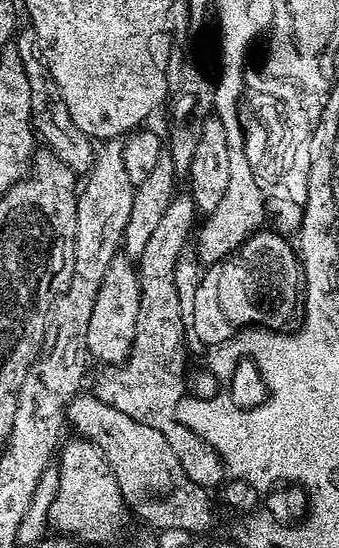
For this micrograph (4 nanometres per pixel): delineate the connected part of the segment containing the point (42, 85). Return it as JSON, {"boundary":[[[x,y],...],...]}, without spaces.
{"boundary":[[[33,28],[23,29],[16,38],[16,49],[24,64],[24,73],[28,76],[28,89],[32,99],[31,122],[39,139],[47,142],[49,149],[57,154],[58,159],[75,175],[85,175],[94,164],[95,143],[76,124],[72,124],[72,116],[68,116],[68,108],[64,104],[64,96],[60,96],[60,88],[56,88],[56,80],[52,80],[52,72],[48,68],[46,58],[38,43]]]}

